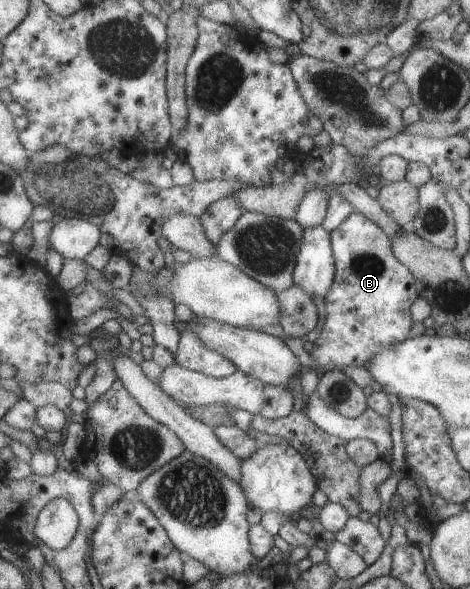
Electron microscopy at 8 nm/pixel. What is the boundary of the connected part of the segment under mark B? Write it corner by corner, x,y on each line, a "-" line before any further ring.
354,212
346,221
331,231
331,240
337,274
324,299
326,315
320,337
313,345
306,345
313,365
322,376
332,370
338,370
338,367
342,365
366,369
384,348
390,348
407,340
410,325
413,323
408,308
418,297
415,278
411,270
396,257
393,239
383,226
378,225
374,220
363,213

